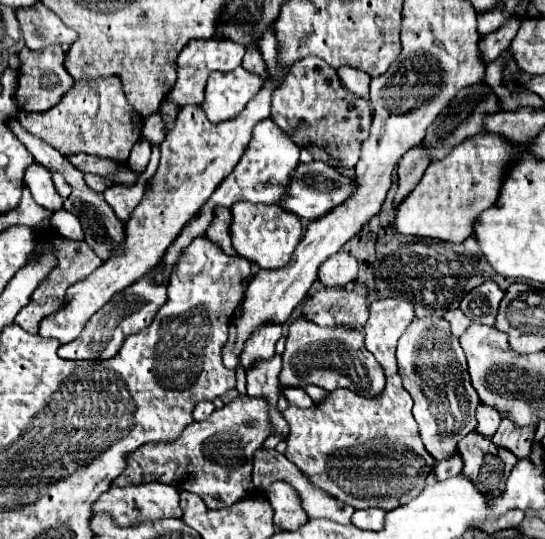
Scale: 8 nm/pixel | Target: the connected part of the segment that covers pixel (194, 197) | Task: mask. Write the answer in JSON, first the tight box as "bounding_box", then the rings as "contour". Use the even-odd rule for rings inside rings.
{"bounding_box":[39,76,273,344],"contour":[[[267,76],[259,90],[261,94],[257,92],[257,96],[245,106],[245,112],[239,112],[233,120],[225,120],[225,124],[211,124],[199,106],[185,106],[179,110],[175,126],[161,144],[161,162],[149,182],[149,190],[125,226],[125,240],[93,274],[67,288],[65,304],[55,314],[41,320],[39,334],[43,338],[55,338],[61,344],[75,340],[85,328],[87,320],[101,306],[105,306],[117,292],[133,284],[161,262],[169,244],[209,200],[213,188],[217,188],[217,184],[221,184],[221,180],[233,172],[241,152],[245,152],[249,144],[253,126],[271,114],[273,88],[273,80]]]}

